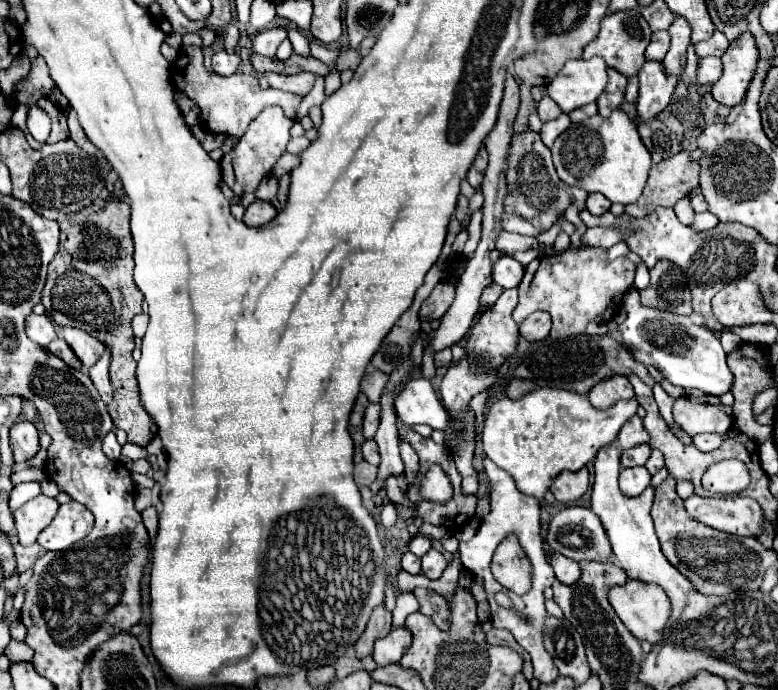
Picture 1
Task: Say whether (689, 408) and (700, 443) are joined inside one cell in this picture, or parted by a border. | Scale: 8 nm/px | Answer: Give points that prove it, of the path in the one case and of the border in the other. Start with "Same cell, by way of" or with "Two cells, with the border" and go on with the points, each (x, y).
Two cells, with the border (691, 436), (695, 434), (706, 433), (727, 434), (727, 432), (729, 432), (729, 430), (734, 426)

